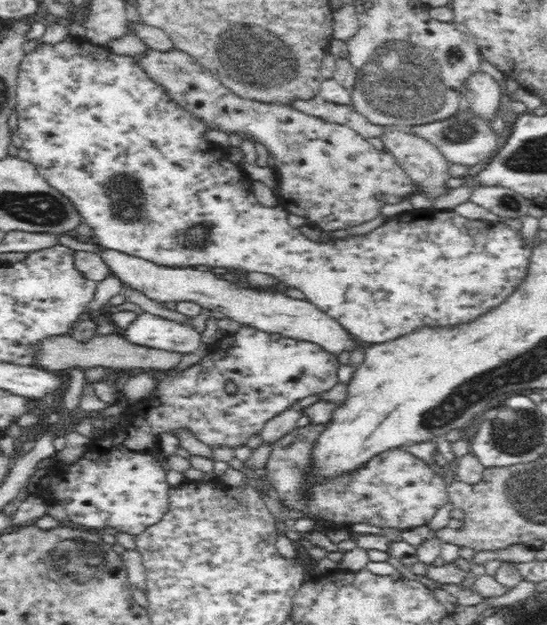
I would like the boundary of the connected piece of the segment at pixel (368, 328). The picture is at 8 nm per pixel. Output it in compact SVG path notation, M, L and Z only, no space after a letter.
M67 38L57 44L40 43L34 51L20 54L19 78L17 78L16 106L18 114L18 135L23 141L23 149L29 153L29 160L38 168L39 174L67 198L81 212L82 219L94 231L93 241L101 247L119 251L129 256L150 260L155 264L171 268L210 266L223 271L233 270L244 273L263 273L275 277L291 289L295 288L305 294L305 299L313 303L323 314L329 315L355 339L375 343L389 343L405 334L415 332L425 326L457 326L463 322L471 322L485 312L503 304L515 288L527 278L531 246L527 246L521 238L519 230L498 222L470 220L454 211L425 210L404 213L387 220L371 232L351 235L346 239L315 242L303 235L298 227L288 223L288 212L283 206L267 207L261 205L252 191L252 181L241 170L238 164L228 160L228 151L222 146L210 143L204 139L209 127L203 121L195 119L189 112L183 111L177 103L171 102L163 92L163 87L149 80L141 68L134 64L133 57L112 53L106 47L95 46L85 39Z

